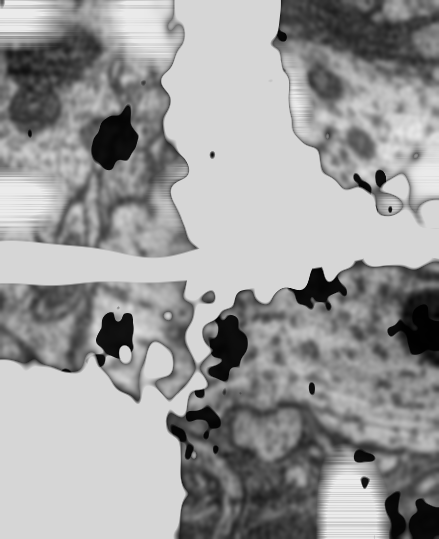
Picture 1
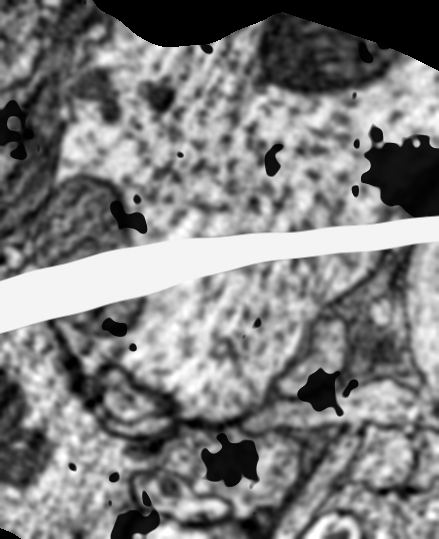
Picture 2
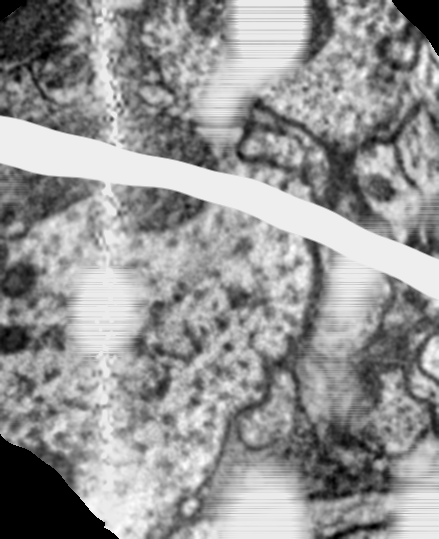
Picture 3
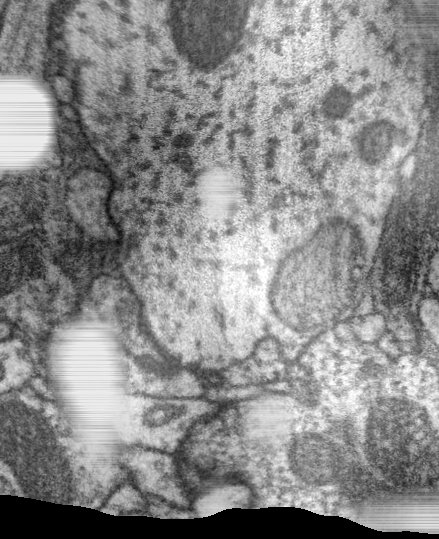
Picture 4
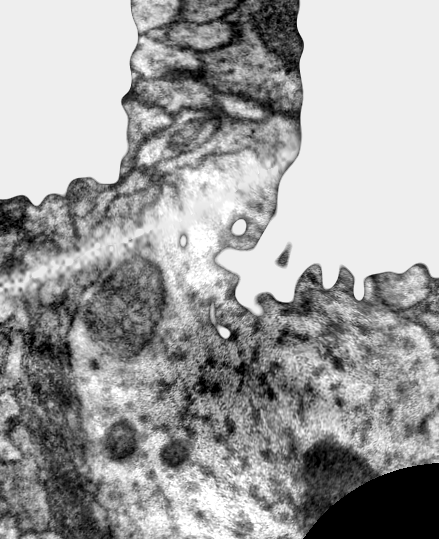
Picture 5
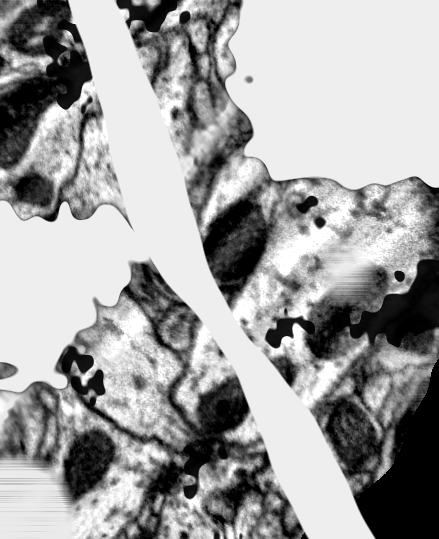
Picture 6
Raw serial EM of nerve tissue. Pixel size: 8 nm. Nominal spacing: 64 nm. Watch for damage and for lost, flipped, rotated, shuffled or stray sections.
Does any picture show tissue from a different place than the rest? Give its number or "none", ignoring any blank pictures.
6

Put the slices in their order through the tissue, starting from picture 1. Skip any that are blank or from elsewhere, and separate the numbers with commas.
1, 5, 4, 3, 2

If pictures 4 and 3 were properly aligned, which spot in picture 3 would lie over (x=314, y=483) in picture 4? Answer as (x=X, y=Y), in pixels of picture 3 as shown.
(x=328, y=4)

